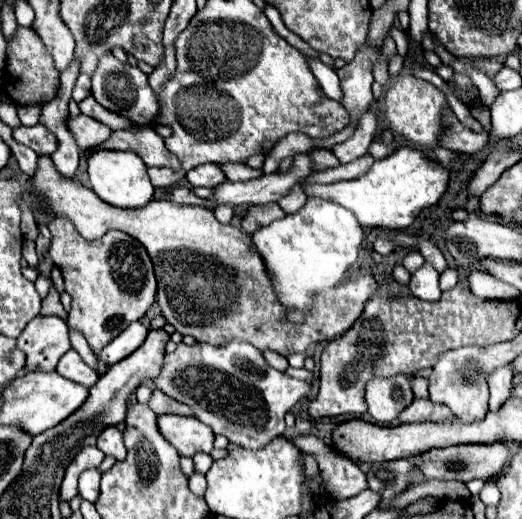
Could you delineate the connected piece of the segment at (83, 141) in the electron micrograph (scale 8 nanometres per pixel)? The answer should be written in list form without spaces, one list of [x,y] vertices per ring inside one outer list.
[[[68,116],[66,120],[68,124],[68,130],[72,132],[76,144],[82,148],[82,150],[88,150],[92,146],[98,146],[102,144],[112,130],[108,130],[104,124],[100,124],[98,120],[92,120],[90,116]]]

